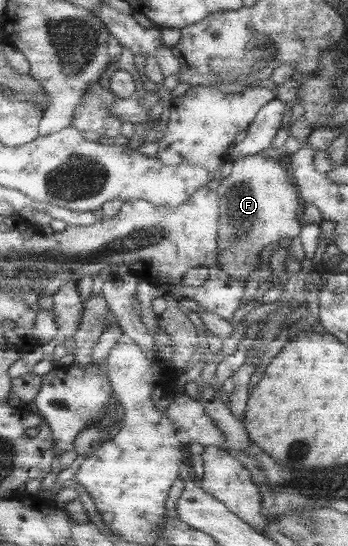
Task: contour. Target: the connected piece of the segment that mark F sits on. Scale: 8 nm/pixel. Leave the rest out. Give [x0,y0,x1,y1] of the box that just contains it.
[217,153,304,282]

